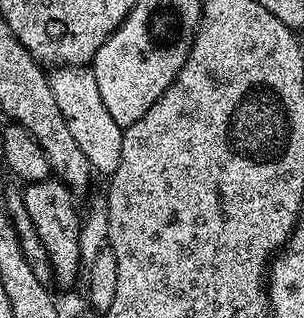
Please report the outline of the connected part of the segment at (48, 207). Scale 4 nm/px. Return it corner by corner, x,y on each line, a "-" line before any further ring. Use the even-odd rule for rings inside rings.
51,177
39,183
27,183
22,191
24,209
28,217
32,217
32,225
36,225
36,237
40,237
40,245
44,245
44,253
48,253
50,273
53,282
62,287
70,287
78,279
78,270
84,267
80,257
80,211
74,208
75,192
70,190
62,180

